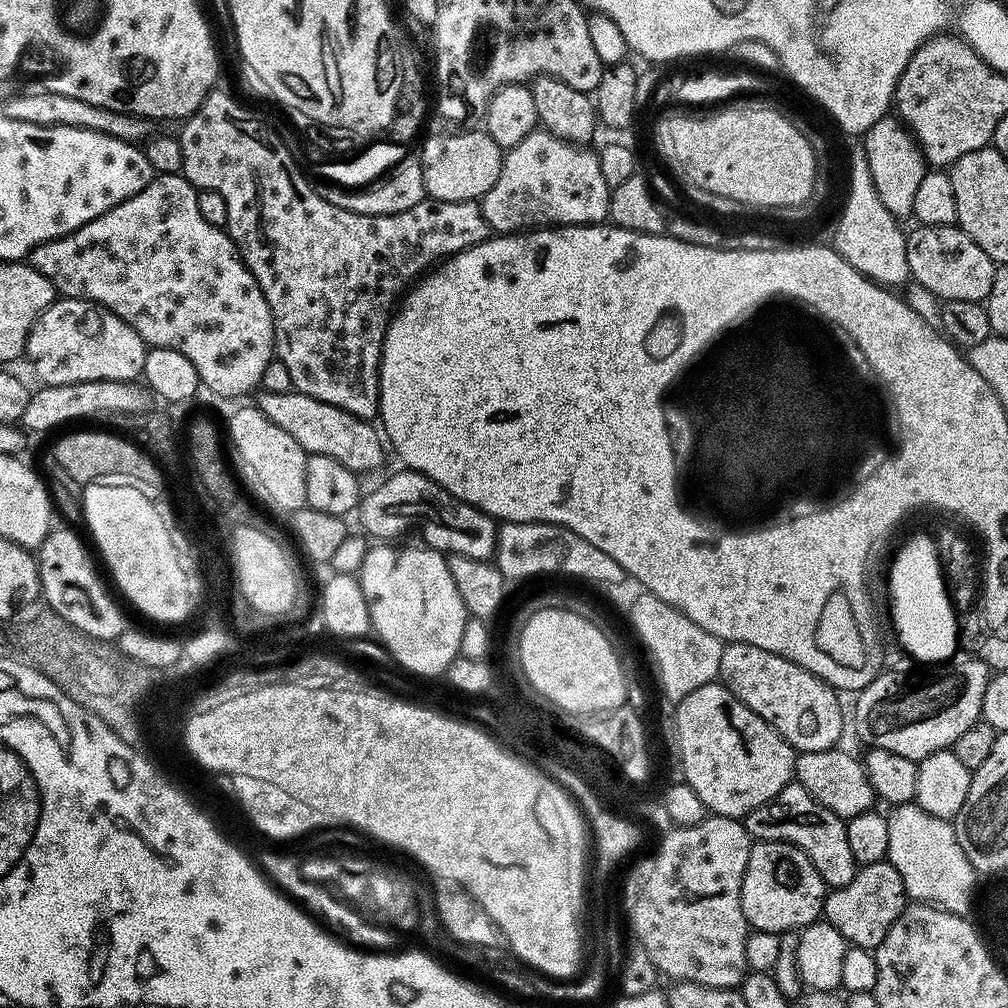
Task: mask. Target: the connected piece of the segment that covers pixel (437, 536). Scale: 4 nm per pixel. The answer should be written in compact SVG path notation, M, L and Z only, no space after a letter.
M403 471L394 473L361 499L358 517L369 537L377 536L380 539L377 541L392 542L395 536L404 536L411 528L420 528L420 536L424 539L421 541L441 554L462 554L466 558L487 560L495 553L498 524L493 517L463 504L430 477L420 472Z

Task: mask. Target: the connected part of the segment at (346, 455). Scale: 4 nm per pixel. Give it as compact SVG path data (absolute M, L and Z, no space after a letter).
M295 390L287 391L261 391L258 407L262 414L266 414L266 418L270 418L270 422L274 422L274 426L286 430L286 434L290 434L290 438L294 438L294 442L298 442L304 452L334 458L357 474L372 472L383 462L385 445L382 443L381 433L377 429L376 433L369 421L338 406L330 406L330 402L318 402L318 398L310 398Z

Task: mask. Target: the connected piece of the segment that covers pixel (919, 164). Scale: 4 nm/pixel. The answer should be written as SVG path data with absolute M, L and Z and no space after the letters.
M896 118L879 120L866 134L866 141L870 173L883 206L897 218L911 217L914 193L917 192L926 171L926 161L920 152L920 145Z

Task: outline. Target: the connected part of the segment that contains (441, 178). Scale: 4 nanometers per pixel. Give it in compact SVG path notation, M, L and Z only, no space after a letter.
M487 131L460 132L457 136L432 136L424 144L424 149L418 152L420 165L422 166L422 178L424 179L425 193L433 200L445 200L446 202L462 202L470 200L479 201L498 182L498 174L502 170L504 152L494 142L494 138L488 136Z

